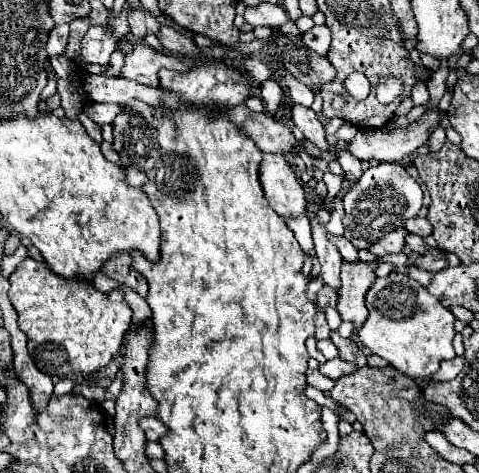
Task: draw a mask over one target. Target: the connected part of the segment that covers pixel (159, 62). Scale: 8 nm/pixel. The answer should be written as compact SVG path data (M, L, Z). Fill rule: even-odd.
M134 43L134 49L126 55L122 77L138 81L148 87L158 85L158 69L174 69L174 71L188 71L190 65L186 65L184 59L178 59L174 55L166 55L162 51L152 49L144 43Z

